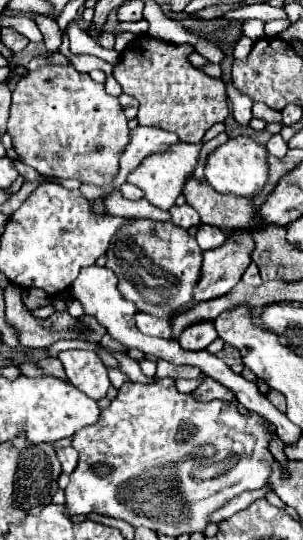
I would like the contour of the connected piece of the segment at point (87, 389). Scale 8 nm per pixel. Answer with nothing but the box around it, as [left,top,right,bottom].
[58,351,110,399]

